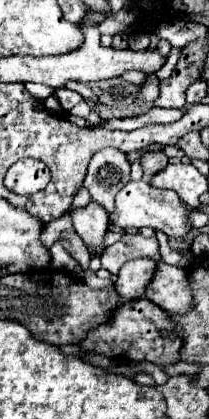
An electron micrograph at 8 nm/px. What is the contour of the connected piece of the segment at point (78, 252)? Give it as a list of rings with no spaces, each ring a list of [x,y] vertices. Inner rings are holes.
[[[67,236],[69,244],[71,244],[71,256],[81,264],[81,268],[85,270],[85,266],[89,266],[89,260],[91,260],[91,254],[87,250],[87,246],[83,244],[83,240],[79,236]]]

